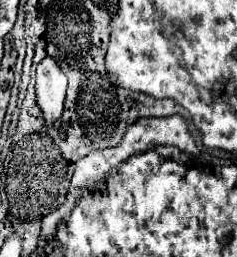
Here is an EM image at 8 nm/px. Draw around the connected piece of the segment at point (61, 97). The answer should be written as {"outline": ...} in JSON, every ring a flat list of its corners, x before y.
{"outline":[[45,57,37,67,35,91,37,91,37,105,45,127,59,125,65,109,67,77,61,73,59,65,49,57]]}

